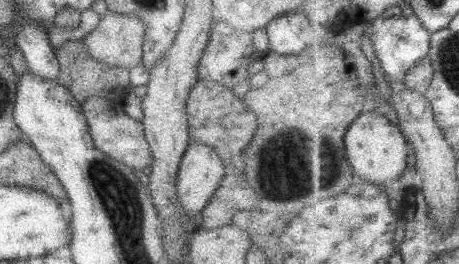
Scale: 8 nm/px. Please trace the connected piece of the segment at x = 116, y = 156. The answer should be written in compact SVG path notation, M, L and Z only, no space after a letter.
M89 97L80 104L80 108L85 123L87 123L93 147L98 152L103 152L113 160L117 160L116 162L136 171L140 171L152 164L153 155L144 138L144 131L140 121L133 120L125 114L114 112L111 102L101 99L101 97Z

